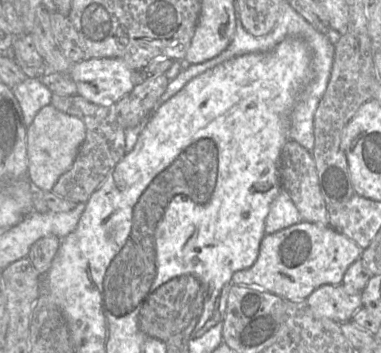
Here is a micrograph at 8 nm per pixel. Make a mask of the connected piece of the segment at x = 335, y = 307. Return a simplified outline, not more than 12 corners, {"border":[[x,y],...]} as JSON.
{"border":[[324,284],[306,299],[313,313],[338,323],[362,308],[361,292]]}

